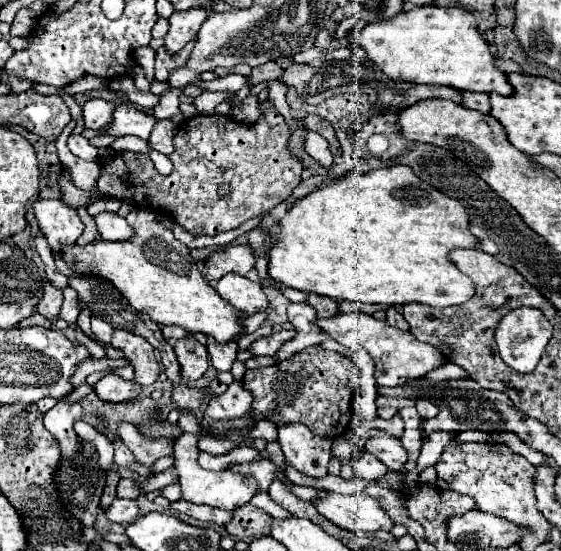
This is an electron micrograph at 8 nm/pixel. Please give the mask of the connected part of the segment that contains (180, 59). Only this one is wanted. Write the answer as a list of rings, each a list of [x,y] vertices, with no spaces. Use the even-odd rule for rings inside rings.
[[[192,41],[192,43],[190,43],[186,49],[182,49],[176,57],[170,57],[170,55],[164,51],[164,47],[160,47],[160,49],[156,51],[156,79],[166,81],[166,79],[168,79],[168,73],[170,73],[174,67],[186,65],[188,55],[190,55],[190,51],[192,51],[194,45],[196,45],[196,41]]]

